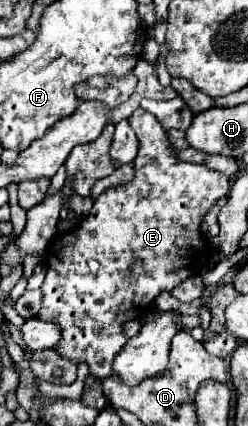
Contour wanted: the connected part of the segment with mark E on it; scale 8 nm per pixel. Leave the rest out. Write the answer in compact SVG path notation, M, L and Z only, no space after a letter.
M137 108L131 114L129 124L139 138L139 154L133 162L133 180L105 190L93 202L89 216L85 216L77 228L57 234L55 240L51 240L45 252L47 276L41 286L43 302L37 314L39 320L53 322L61 328L61 340L55 346L55 352L73 364L85 362L89 366L89 374L97 382L83 388L81 400L101 410L109 406L101 390L101 380L111 374L113 358L127 342L123 326L135 320L161 292L171 292L209 262L211 246L205 236L201 238L201 224L217 200L229 192L227 176L211 172L199 164L183 162L175 156L175 148L155 116Z

